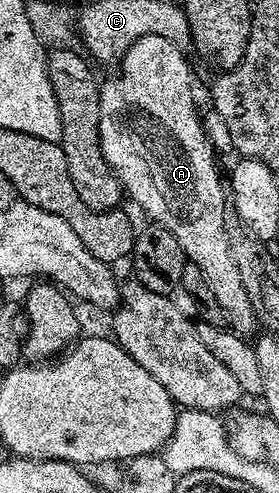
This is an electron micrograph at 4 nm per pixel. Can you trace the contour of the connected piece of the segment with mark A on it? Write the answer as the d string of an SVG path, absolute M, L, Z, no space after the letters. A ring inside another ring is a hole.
M160 35L139 37L118 63L120 74L106 80L100 86L100 142L106 163L118 175L127 200L133 201L155 224L166 227L178 243L182 243L185 258L202 271L206 287L214 299L218 299L222 311L226 311L228 325L233 333L252 335L257 332L257 316L250 298L242 287L241 276L232 251L230 230L224 226L226 209L226 185L220 182L216 170L216 157L212 145L204 134L200 113L196 110L196 97L192 94L192 69L184 58L181 46Z

